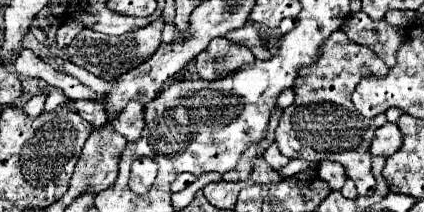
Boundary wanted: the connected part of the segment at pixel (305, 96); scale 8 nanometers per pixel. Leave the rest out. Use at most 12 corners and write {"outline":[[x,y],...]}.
{"outline":[[334,31],[298,69],[276,127],[280,153],[338,161],[374,191],[370,141],[352,91],[384,77],[372,49]]}

